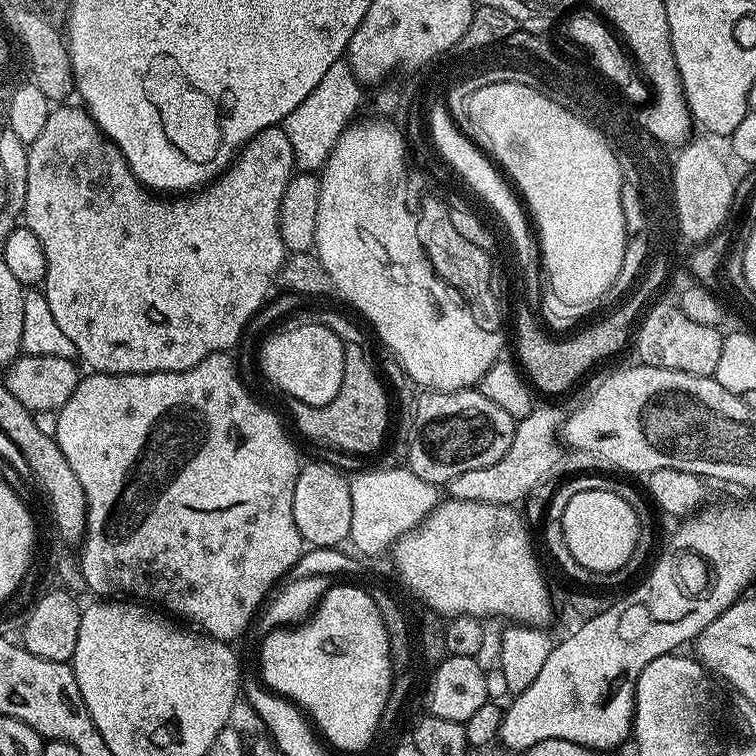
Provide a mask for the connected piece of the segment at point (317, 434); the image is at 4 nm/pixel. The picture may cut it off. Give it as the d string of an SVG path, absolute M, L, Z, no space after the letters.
M345 344L342 386L338 386L338 394L334 394L330 403L317 408L301 400L292 400L290 404L296 428L306 439L336 452L353 452L356 456L374 451L388 432L388 392L364 350L364 344Z

